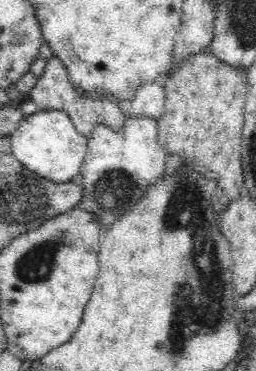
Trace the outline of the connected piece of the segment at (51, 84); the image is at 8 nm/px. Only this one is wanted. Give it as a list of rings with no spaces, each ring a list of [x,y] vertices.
[[[55,57],[46,62],[45,73],[43,73],[43,77],[38,79],[36,85],[32,88],[29,100],[33,101],[41,111],[63,110],[63,113],[70,117],[77,132],[82,134],[87,140],[91,139],[91,131],[95,129],[96,124],[109,126],[113,130],[120,130],[124,119],[127,117],[123,114],[123,110],[120,110],[115,104],[111,105],[103,100],[87,99],[84,92],[81,94],[81,91],[74,88],[70,83],[65,66]]]

